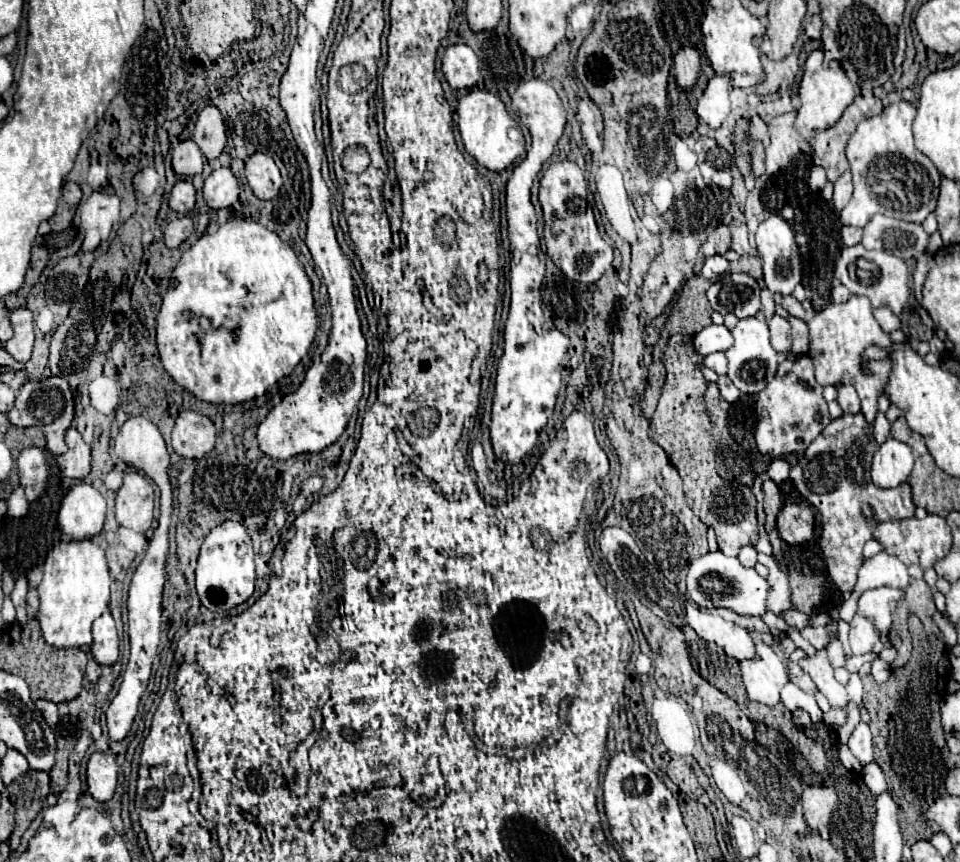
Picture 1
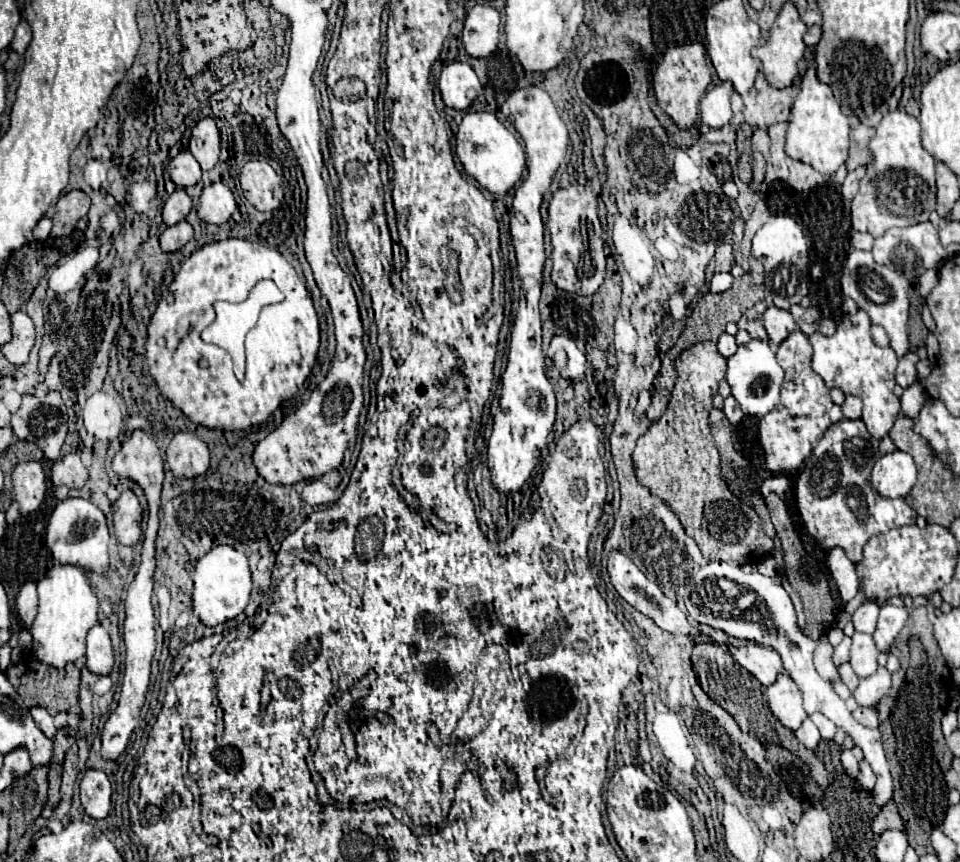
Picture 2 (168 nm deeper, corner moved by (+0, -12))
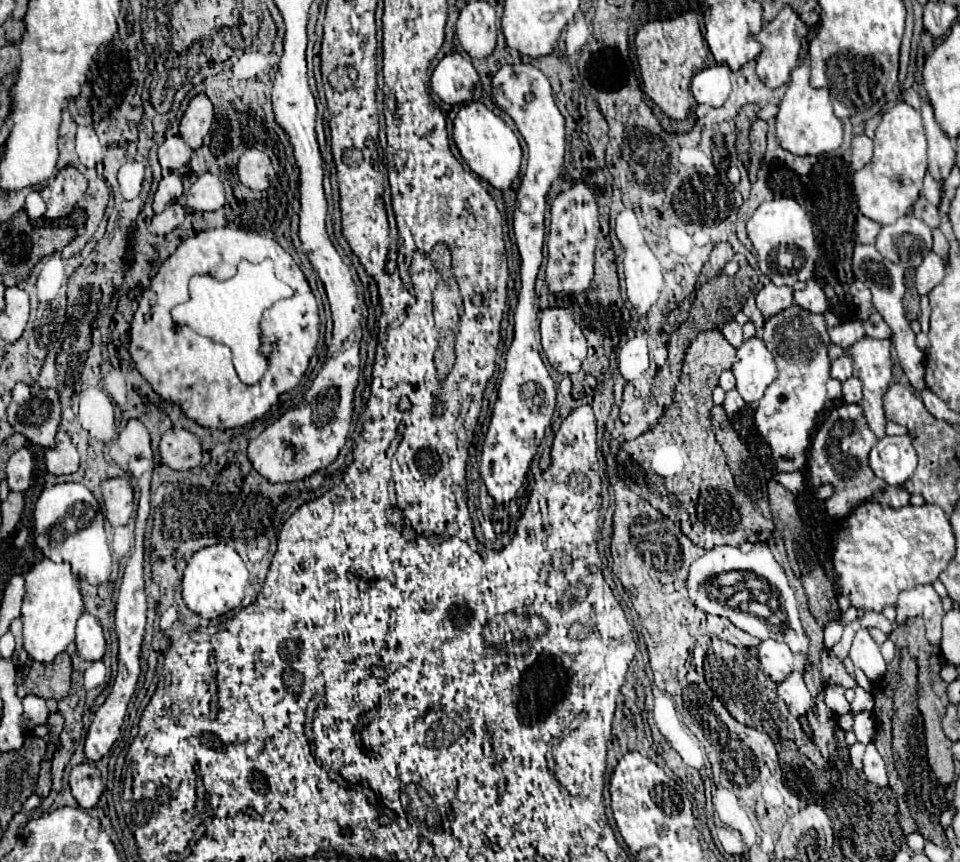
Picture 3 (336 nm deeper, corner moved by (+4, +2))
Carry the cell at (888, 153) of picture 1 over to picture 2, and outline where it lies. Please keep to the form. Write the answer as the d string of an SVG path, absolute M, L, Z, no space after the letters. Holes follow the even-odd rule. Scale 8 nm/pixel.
M903 110L889 112L877 126L875 138L869 142L871 162L861 180L861 188L851 202L851 226L857 232L867 232L873 238L897 226L907 228L927 222L935 210L935 160L921 146L921 126L915 116Z

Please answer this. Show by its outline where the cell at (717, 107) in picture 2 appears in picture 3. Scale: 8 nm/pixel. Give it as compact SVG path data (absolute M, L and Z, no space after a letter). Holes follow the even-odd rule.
M717 64L699 70L691 80L691 92L699 104L719 108L731 94L731 68Z

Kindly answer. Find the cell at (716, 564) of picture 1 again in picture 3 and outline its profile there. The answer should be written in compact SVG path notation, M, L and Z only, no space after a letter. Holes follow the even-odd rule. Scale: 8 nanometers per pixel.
M757 542L751 552L741 552L735 546L715 546L691 566L687 590L695 606L699 606L701 610L729 618L737 628L745 630L751 636L757 636L759 640L783 638L789 644L791 652L799 654L807 662L809 640L799 622L797 598L787 582L783 568L773 558L767 544ZM727 572L739 572L741 582L737 582L735 586L717 586L717 578ZM765 608L769 608L769 616L765 616Z

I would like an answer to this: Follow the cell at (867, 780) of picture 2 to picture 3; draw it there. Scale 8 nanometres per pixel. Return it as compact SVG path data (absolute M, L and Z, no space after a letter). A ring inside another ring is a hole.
M873 742L867 744L867 750L865 750L863 774L867 776L869 782L873 782L879 788L887 786L887 768L885 768L885 762L883 762L883 758Z

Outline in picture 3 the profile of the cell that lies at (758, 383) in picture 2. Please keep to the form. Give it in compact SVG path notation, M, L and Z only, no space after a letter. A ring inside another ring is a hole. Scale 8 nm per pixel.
M749 338L743 342L731 370L737 378L737 390L745 402L761 400L765 388L777 378L775 358L761 338Z

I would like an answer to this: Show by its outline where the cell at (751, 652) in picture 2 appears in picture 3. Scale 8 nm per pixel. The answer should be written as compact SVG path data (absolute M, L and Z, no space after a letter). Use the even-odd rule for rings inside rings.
M765 640L759 644L759 662L765 674L771 676L775 682L783 682L793 672L793 654L785 642Z

